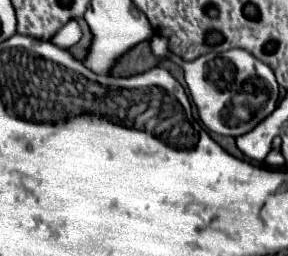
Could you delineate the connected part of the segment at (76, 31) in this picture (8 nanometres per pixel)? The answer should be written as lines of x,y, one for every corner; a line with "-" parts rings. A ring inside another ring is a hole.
68,21
68,23
52,37
52,41
54,41
58,47
68,49
68,47
72,47
74,43
78,43
80,37
82,37
82,33
80,33
80,27
76,25
76,21

